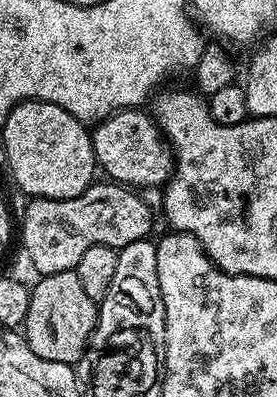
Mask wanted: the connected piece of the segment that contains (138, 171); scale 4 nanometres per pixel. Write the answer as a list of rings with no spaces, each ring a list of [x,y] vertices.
[[[126,109],[124,111],[116,111],[113,115],[109,115],[106,119],[102,119],[100,123],[92,128],[91,134],[93,136],[93,152],[97,158],[97,166],[103,172],[106,171],[108,178],[114,183],[122,184],[130,189],[144,189],[149,187],[160,188],[162,185],[168,183],[169,176],[173,174],[173,152],[168,143],[165,141],[165,136],[162,135],[160,127],[157,125],[156,119],[152,114],[145,109]]]

